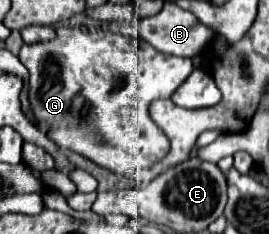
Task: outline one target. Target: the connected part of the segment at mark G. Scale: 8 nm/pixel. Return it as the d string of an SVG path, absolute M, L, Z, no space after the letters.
M72 27L56 29L58 37L46 43L22 45L18 59L30 73L28 103L38 125L44 125L48 139L58 147L84 155L96 165L118 173L130 175L142 169L150 169L170 151L168 137L150 117L150 103L156 99L170 99L176 89L194 71L192 61L184 57L172 57L156 51L142 39L128 39L112 33L84 33Z

